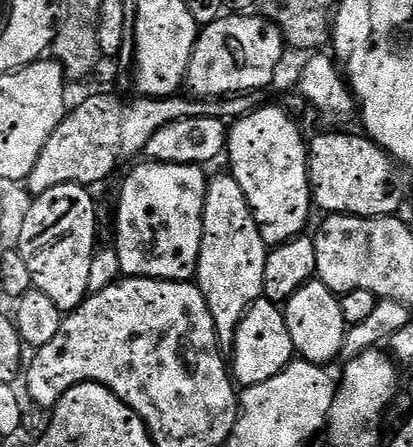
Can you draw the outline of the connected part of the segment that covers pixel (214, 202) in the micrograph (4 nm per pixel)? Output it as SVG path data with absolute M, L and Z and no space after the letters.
M230 175L212 176L207 182L203 234L194 280L201 295L205 295L209 315L213 315L219 348L224 351L234 350L241 319L246 315L248 307L263 297L268 252L269 246L265 239L261 239L261 231L245 199L245 191L241 191L241 183L237 183L237 179Z

